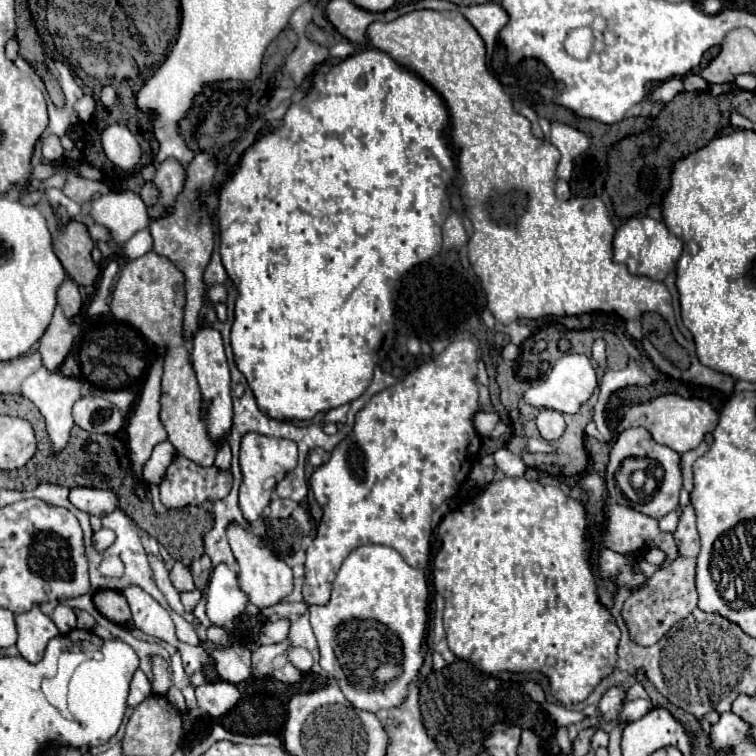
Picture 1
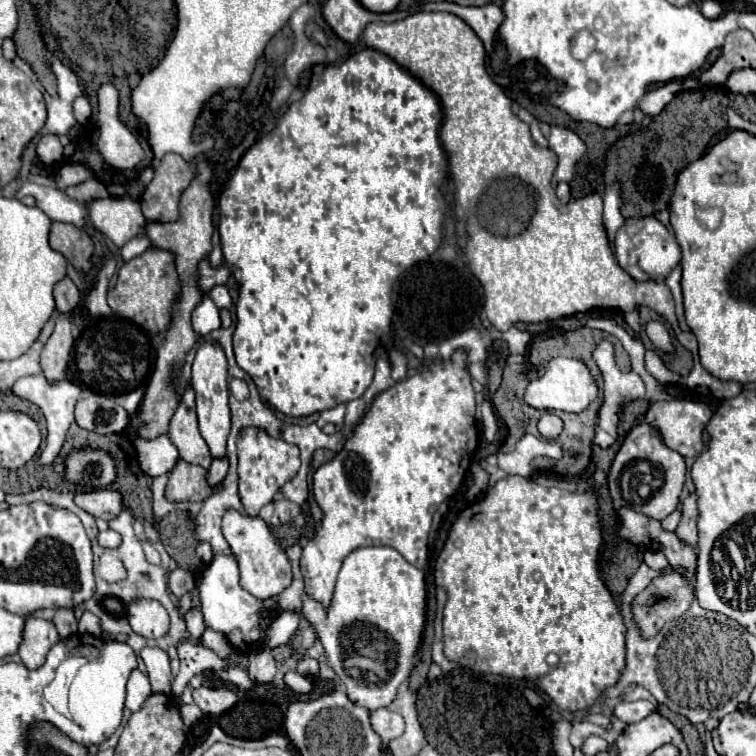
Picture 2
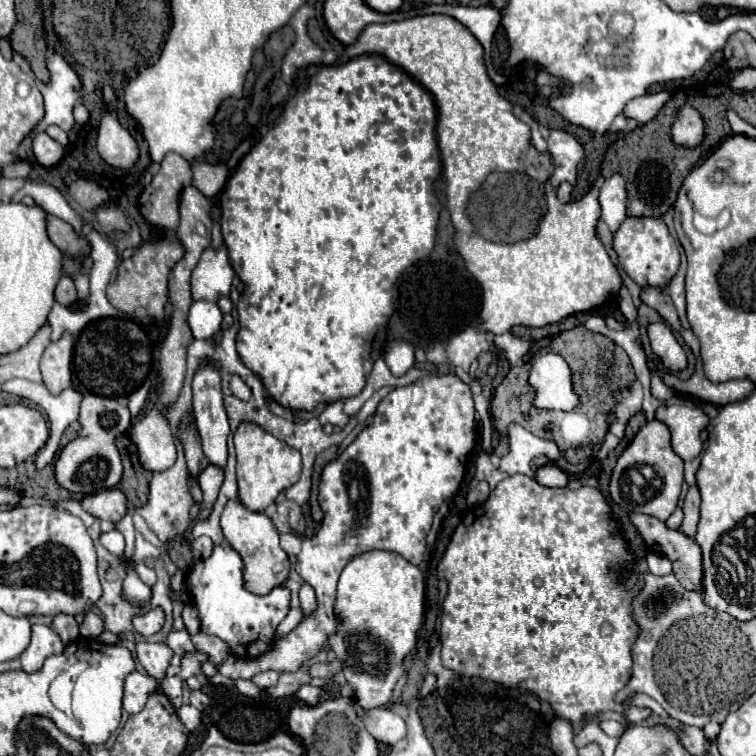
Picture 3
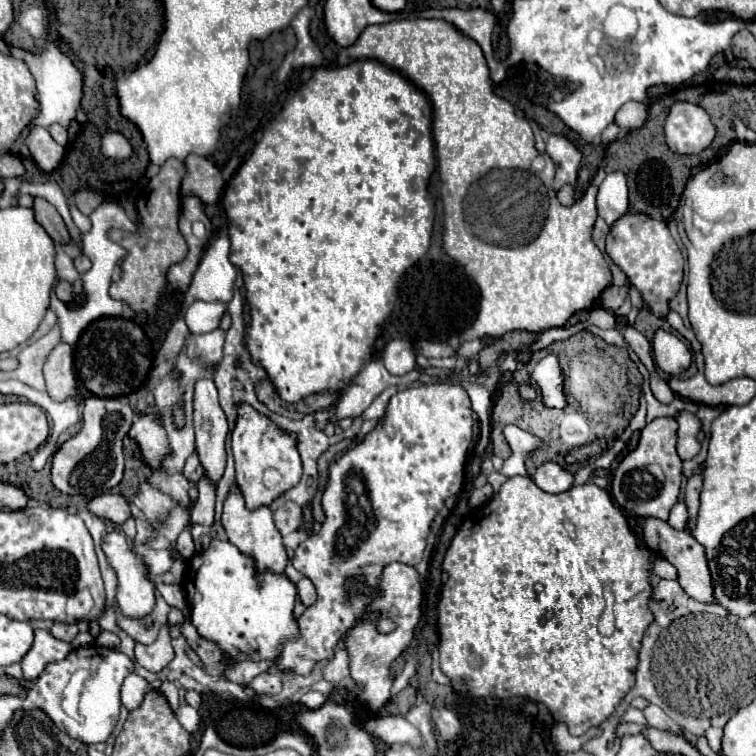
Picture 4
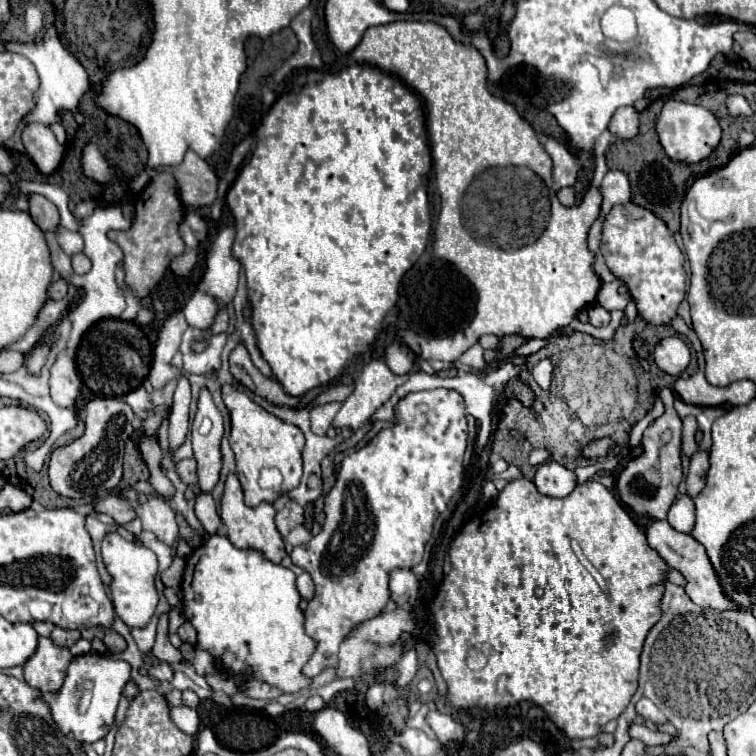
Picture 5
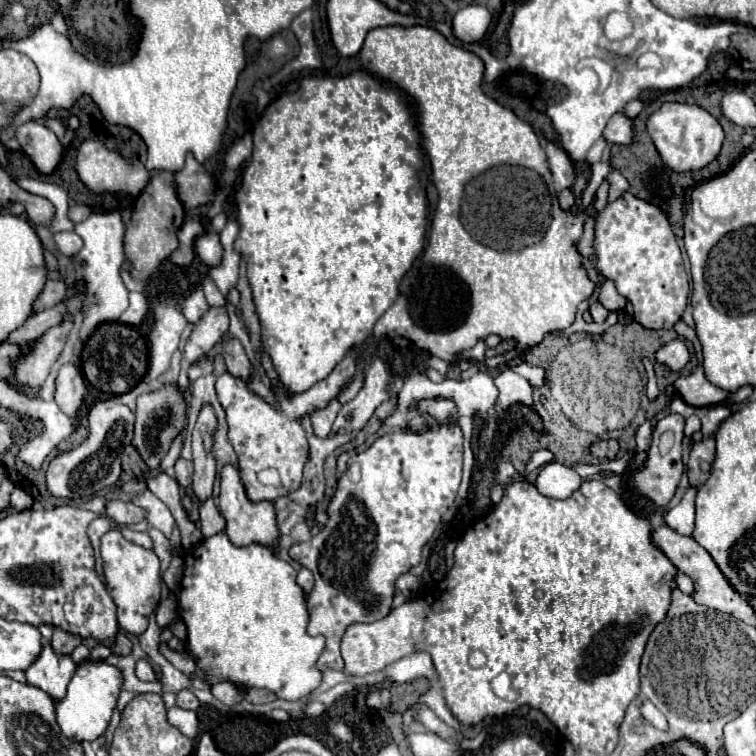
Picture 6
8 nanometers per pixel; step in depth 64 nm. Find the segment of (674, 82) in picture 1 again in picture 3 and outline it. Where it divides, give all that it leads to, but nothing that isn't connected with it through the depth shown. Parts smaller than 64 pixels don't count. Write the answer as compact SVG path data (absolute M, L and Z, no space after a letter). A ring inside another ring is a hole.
M660 90L656 94L646 94L646 96L640 96L636 100L630 100L628 106L624 108L624 114L628 118L636 118L638 122L644 122L644 120L652 120L654 114L658 114L658 110L670 100L670 92L668 90Z

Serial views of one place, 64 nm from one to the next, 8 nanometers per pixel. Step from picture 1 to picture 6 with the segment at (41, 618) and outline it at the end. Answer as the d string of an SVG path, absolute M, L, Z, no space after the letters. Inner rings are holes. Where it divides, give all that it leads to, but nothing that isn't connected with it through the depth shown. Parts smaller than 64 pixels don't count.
M44 644L40 656L26 668L26 682L50 694L52 700L62 700L74 670L76 664L68 654L56 654L50 644Z

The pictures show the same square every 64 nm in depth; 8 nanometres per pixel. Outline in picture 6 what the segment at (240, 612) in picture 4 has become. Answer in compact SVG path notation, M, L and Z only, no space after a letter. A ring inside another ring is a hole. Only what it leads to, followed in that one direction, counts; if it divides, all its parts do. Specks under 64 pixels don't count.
M220 532L188 550L178 592L178 614L188 626L190 654L198 658L198 666L208 672L208 682L230 680L246 688L268 688L284 700L300 700L320 684L322 676L314 664L324 650L324 638L306 634L308 612L304 592L296 584L296 570L276 558L266 546L250 544L238 548Z

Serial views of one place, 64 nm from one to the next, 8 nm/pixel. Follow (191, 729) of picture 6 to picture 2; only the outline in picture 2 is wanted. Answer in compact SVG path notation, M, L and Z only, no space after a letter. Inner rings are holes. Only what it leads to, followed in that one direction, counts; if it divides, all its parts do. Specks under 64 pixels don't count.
M182 704L182 706L180 706L180 714L182 714L182 720L184 720L184 724L186 724L188 728L194 726L194 724L198 724L198 720L202 718L202 712L200 712L200 708L198 708L196 704L190 704L190 706Z

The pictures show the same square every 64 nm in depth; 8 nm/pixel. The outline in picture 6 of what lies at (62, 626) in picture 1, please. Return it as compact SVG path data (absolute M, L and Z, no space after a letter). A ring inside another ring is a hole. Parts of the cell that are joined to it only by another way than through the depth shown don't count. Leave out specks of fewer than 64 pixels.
M54 628L54 636L52 636L52 640L50 640L52 648L54 648L58 654L70 654L80 642L82 642L80 636L70 634L70 632L64 632L62 628Z

